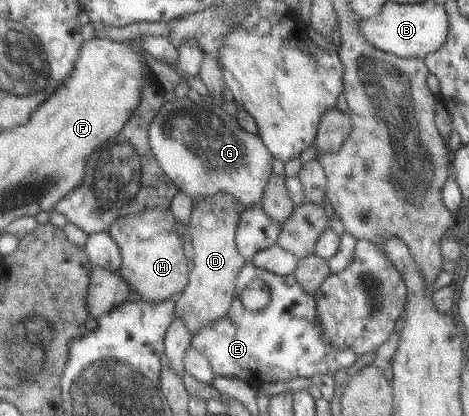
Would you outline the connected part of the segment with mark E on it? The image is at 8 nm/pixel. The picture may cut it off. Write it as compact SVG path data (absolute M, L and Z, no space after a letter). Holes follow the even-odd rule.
M248 262L242 268L238 278L237 296L234 298L233 305L224 319L216 324L204 327L200 333L193 336L192 345L200 351L211 362L215 375L230 378L238 378L246 382L250 387L259 389L263 384L278 381L290 381L296 377L316 378L319 375L334 374L341 369L352 367L360 355L357 351L337 349L330 346L324 339L324 326L318 316L318 302L314 295L308 293L296 281L296 277L282 276L272 273L270 270L259 268L254 262ZM254 287L256 289L272 289L272 297L266 309L262 311L252 311L244 307L242 303L242 291Z

